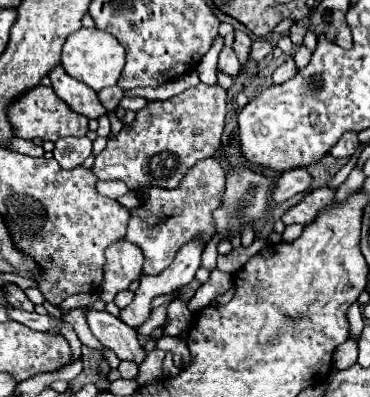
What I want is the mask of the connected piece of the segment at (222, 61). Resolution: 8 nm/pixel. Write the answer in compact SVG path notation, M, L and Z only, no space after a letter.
M224 45L224 49L220 51L218 69L224 71L224 73L228 73L228 75L232 75L232 77L238 75L238 71L240 71L240 61L238 61L238 57L236 57L236 53L234 53L232 47L226 47L226 45Z

